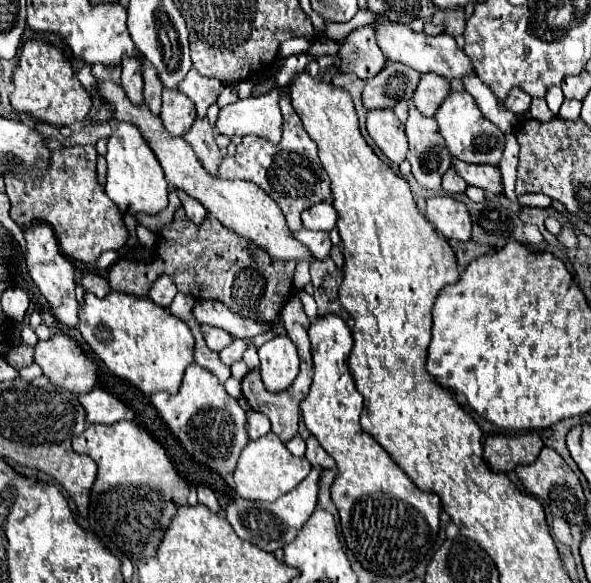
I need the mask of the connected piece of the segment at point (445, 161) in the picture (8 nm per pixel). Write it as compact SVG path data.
M413 100L409 104L409 118L405 126L409 138L407 160L413 166L413 176L421 186L437 192L441 188L441 176L451 166L451 156L443 144L439 126L435 124L435 118L419 114Z

